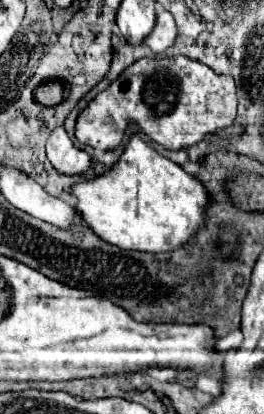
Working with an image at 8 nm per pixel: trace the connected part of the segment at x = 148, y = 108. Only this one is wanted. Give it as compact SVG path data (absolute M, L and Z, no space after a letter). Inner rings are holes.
M181 55L155 61L141 59L79 113L75 137L83 145L113 151L123 141L127 129L137 127L147 139L175 151L203 141L209 133L231 127L235 115L237 95L231 75L217 75L207 65Z

